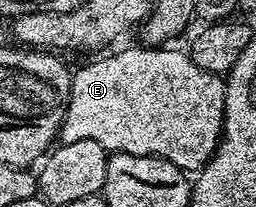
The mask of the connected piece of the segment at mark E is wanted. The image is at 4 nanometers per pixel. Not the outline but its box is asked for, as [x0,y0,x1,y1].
[59,45,226,172]

